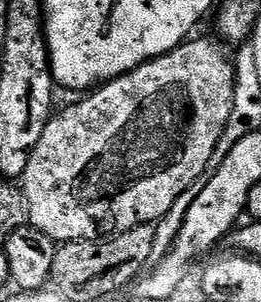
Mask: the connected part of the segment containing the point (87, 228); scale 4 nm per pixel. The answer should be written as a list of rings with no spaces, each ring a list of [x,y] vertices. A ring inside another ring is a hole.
[[[191,37],[189,40],[183,41],[181,44],[175,45],[178,46],[175,50],[170,50],[167,54],[162,54],[159,58],[154,58],[151,62],[143,61],[136,69],[132,72],[128,72],[124,76],[120,76],[119,78],[114,78],[111,82],[105,83],[93,92],[87,93],[85,95],[86,98],[83,102],[78,102],[75,106],[70,106],[67,110],[62,110],[53,115],[51,117],[49,124],[44,128],[44,132],[40,136],[40,140],[36,144],[36,148],[30,154],[30,163],[26,166],[26,173],[24,175],[24,183],[26,182],[26,186],[24,185],[24,197],[25,197],[25,209],[28,211],[28,222],[29,225],[34,226],[40,232],[44,232],[48,235],[48,237],[54,239],[55,243],[65,244],[68,242],[79,242],[80,240],[92,240],[93,238],[99,236],[109,236],[112,234],[117,234],[120,230],[131,230],[132,228],[136,228],[137,226],[144,226],[147,224],[157,223],[157,218],[162,218],[166,213],[169,212],[170,209],[174,206],[174,201],[178,198],[178,193],[181,190],[186,190],[190,185],[193,184],[194,181],[197,180],[198,177],[201,176],[202,173],[205,175],[207,173],[206,165],[209,163],[213,163],[215,161],[214,154],[217,152],[217,144],[221,139],[223,132],[225,132],[226,125],[229,124],[230,115],[233,112],[233,94],[234,94],[234,68],[232,65],[232,54],[231,51],[228,52],[225,50],[227,47],[223,45],[221,41],[213,42],[210,38],[194,38]]]

